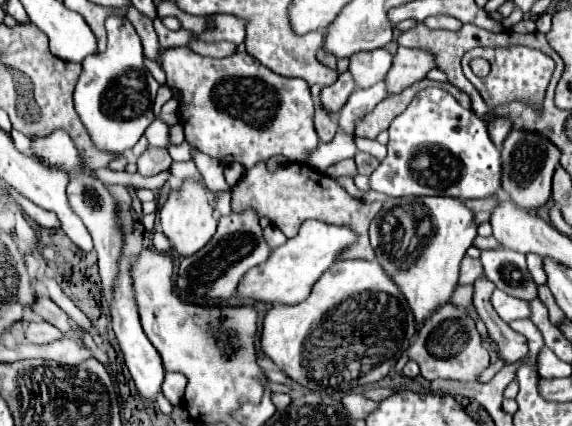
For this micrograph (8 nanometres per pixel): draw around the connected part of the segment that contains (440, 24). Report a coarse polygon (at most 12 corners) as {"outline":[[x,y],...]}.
{"outline":[[430,16],[428,28],[460,30],[462,22],[450,16]]}

